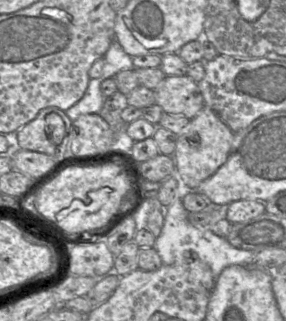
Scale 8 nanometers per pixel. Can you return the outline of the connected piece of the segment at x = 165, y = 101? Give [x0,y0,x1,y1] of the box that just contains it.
[154,74,204,118]

